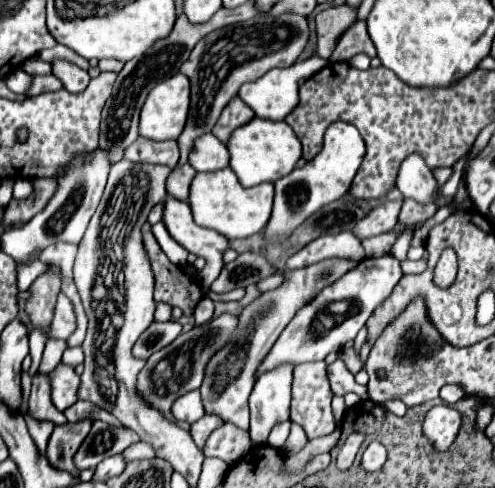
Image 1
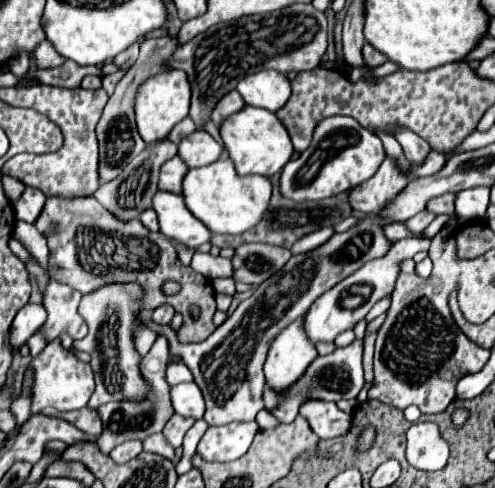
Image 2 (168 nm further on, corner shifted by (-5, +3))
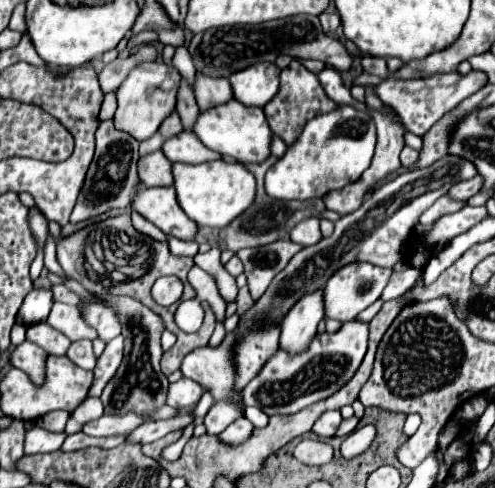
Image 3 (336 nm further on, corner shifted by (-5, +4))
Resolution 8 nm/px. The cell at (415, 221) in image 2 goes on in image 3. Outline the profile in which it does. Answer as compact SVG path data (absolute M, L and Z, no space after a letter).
M447 195L439 197L423 215L421 215L421 225L431 225L435 223L439 217L447 215L447 213L455 213L459 209L463 209L465 203L457 203L457 201L451 201Z

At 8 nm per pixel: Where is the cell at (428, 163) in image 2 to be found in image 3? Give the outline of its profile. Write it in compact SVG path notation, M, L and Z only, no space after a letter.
M403 147L403 151L401 151L401 163L403 163L403 167L413 167L415 163L419 161L419 151L415 151L415 149L411 149L411 147Z

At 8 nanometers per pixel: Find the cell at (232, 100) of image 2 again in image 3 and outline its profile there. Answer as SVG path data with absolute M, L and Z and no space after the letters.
M197 75L195 81L195 97L201 111L213 109L217 105L223 105L225 101L233 99L233 89L227 79L211 79Z

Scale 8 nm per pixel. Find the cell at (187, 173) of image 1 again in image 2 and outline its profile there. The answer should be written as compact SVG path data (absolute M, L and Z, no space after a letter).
M171 158L161 166L161 174L159 174L159 190L167 190L173 194L181 194L181 178L185 176L185 170L189 170L185 166L185 162L181 162L181 158Z

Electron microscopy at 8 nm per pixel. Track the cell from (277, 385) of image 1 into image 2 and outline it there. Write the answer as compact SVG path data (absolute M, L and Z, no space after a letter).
M305 316L291 322L277 334L265 362L265 378L275 390L285 390L297 382L307 366L317 358L313 342L305 334Z

